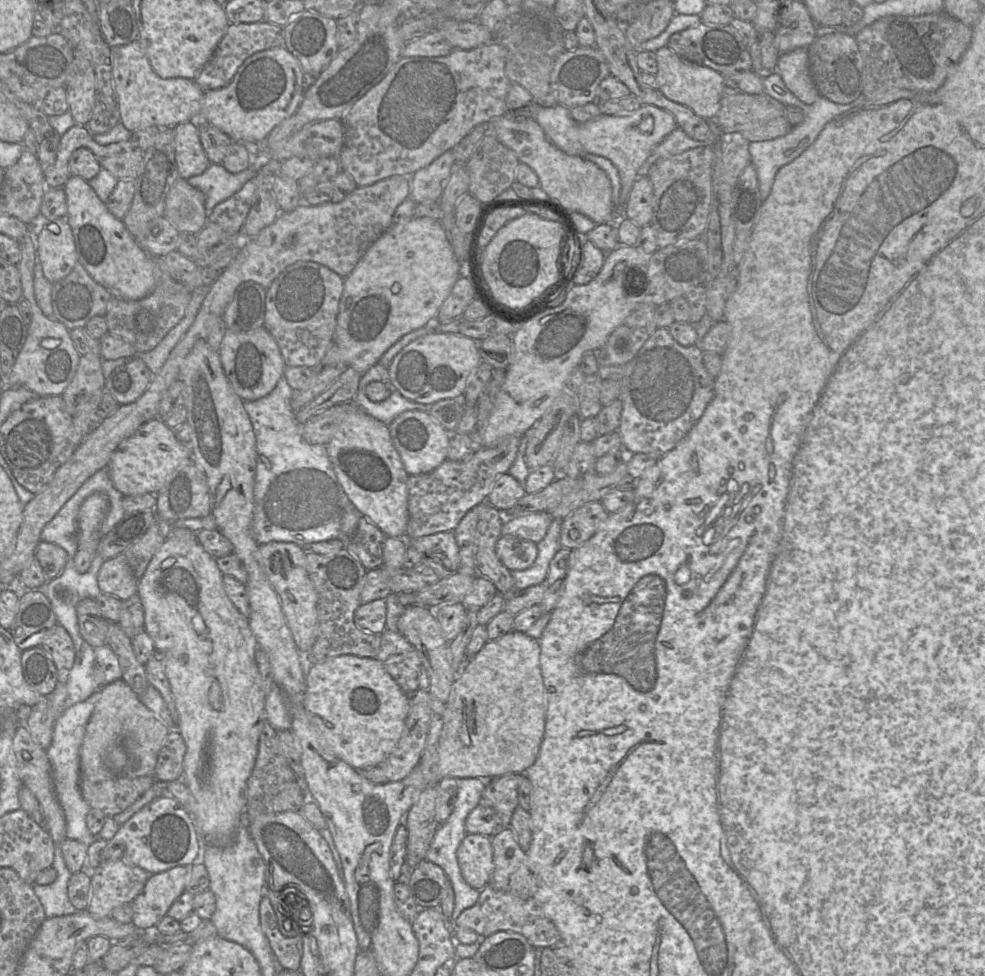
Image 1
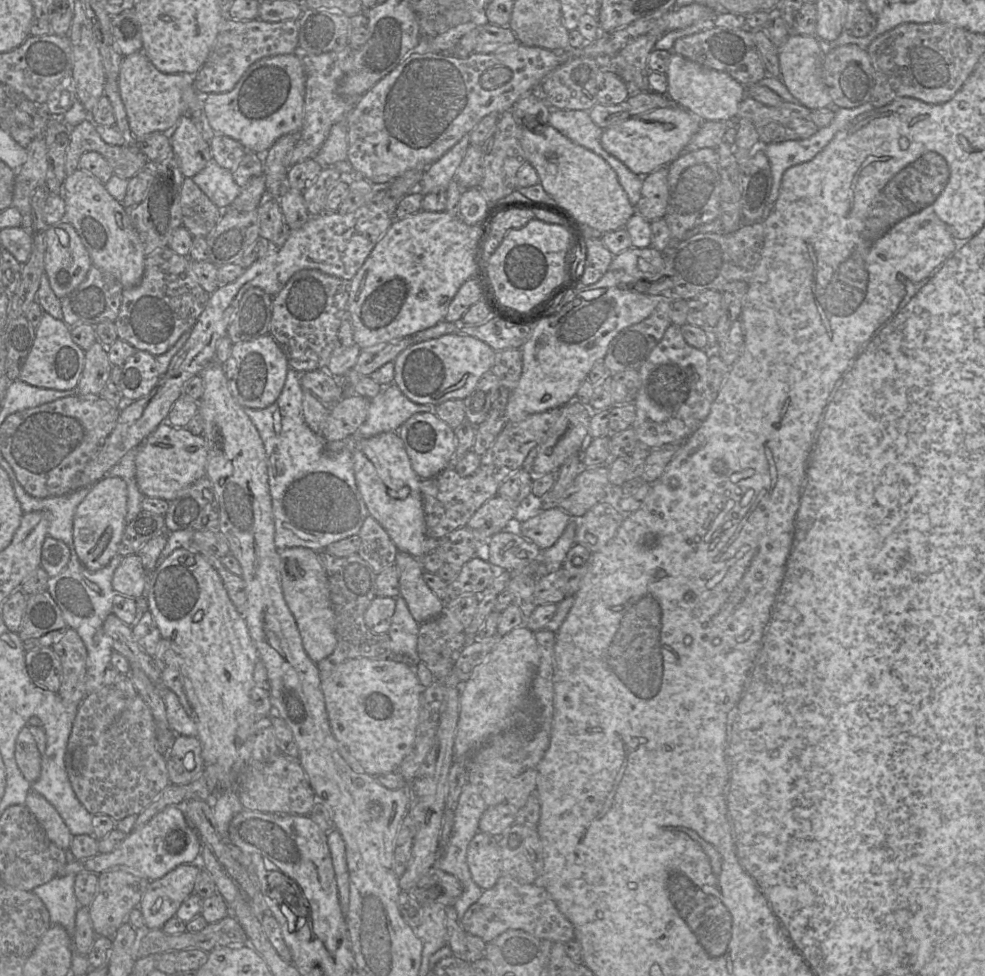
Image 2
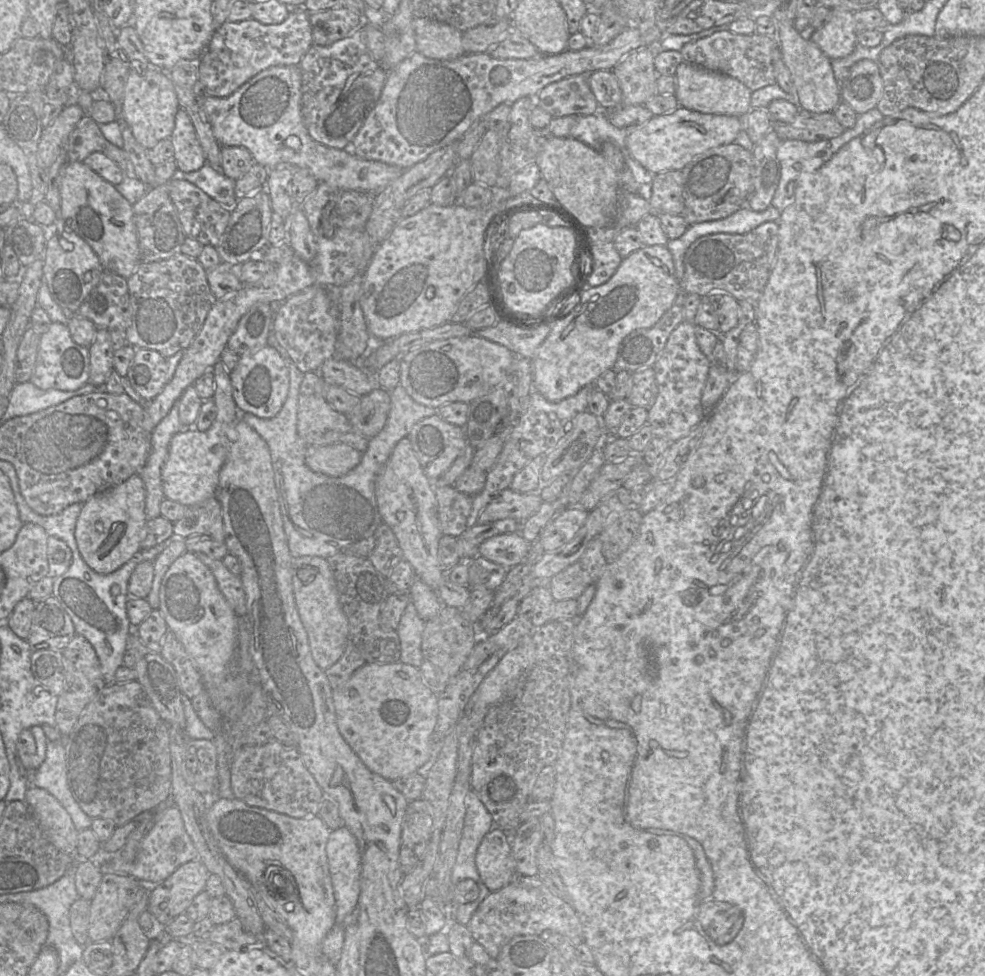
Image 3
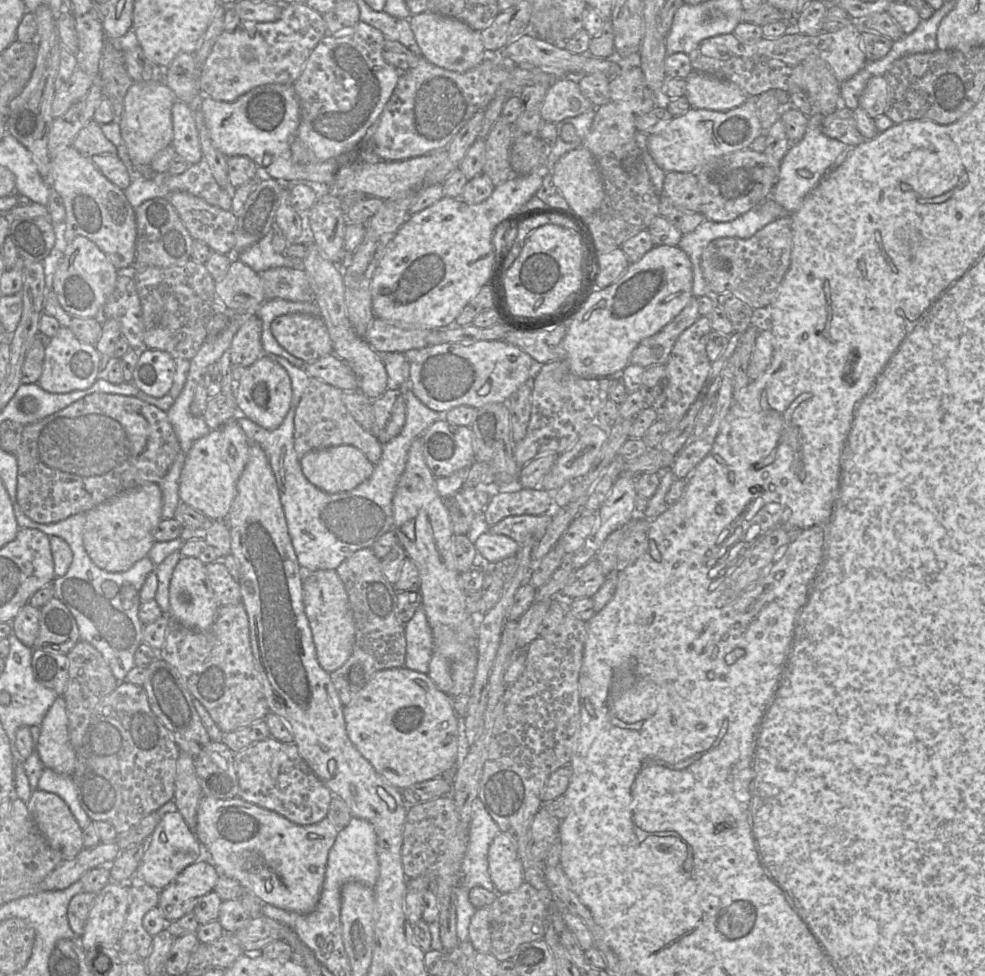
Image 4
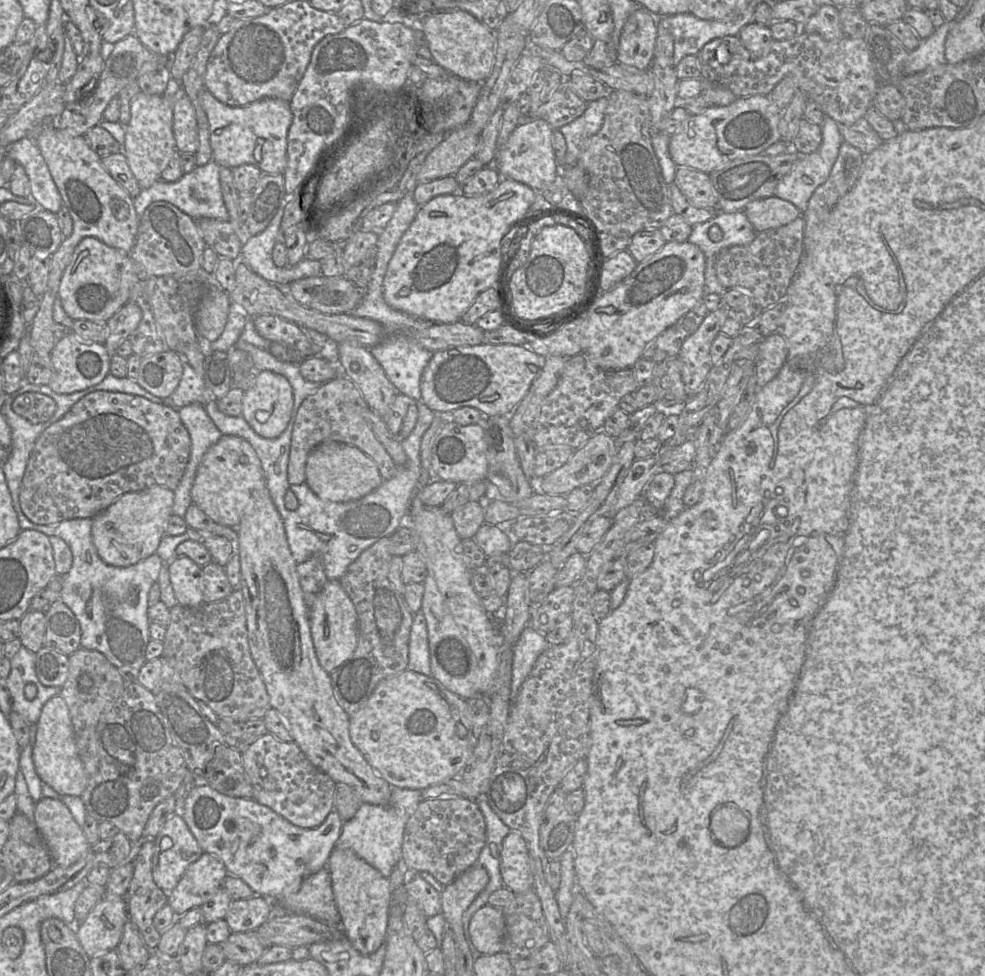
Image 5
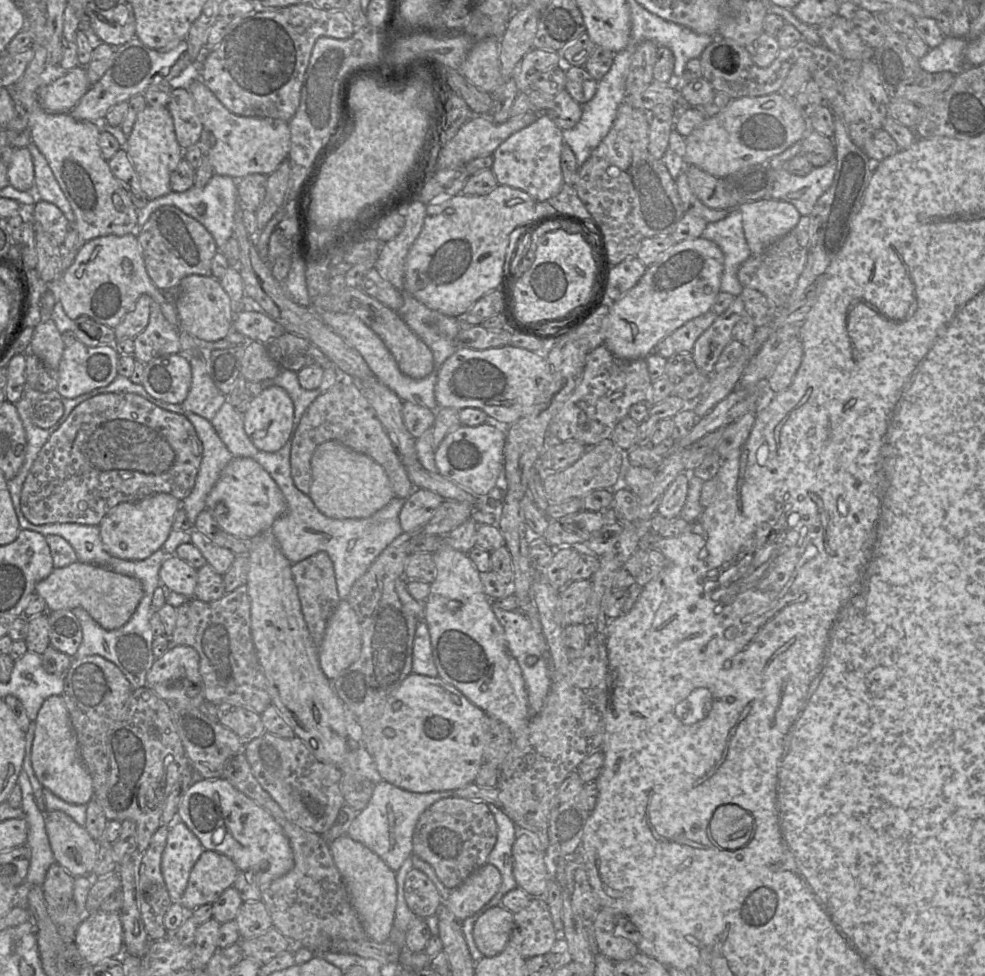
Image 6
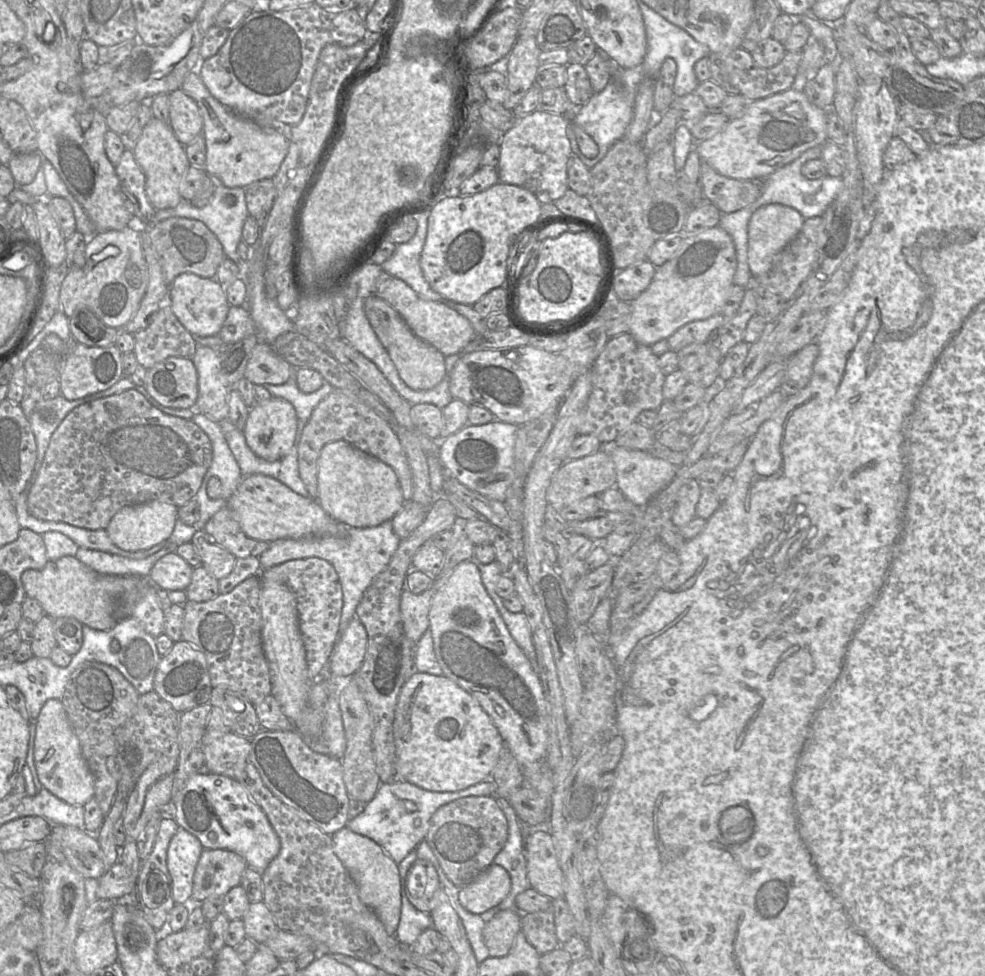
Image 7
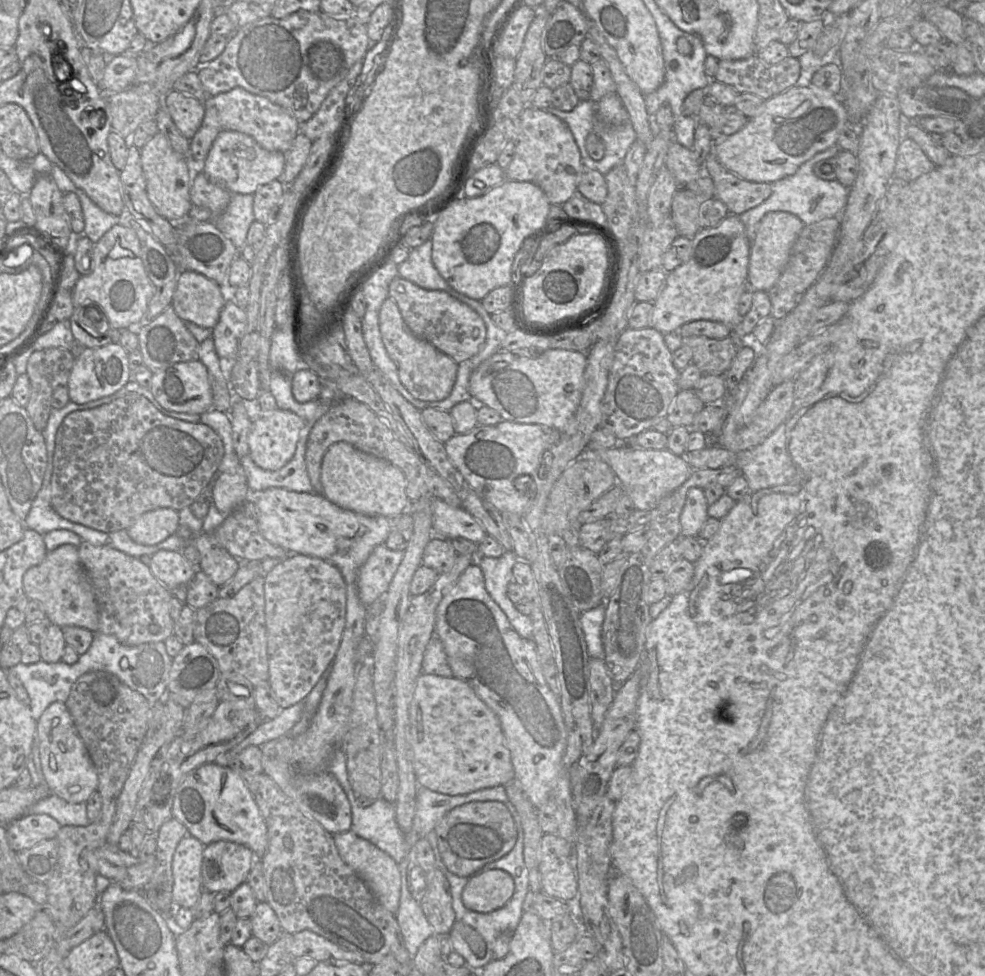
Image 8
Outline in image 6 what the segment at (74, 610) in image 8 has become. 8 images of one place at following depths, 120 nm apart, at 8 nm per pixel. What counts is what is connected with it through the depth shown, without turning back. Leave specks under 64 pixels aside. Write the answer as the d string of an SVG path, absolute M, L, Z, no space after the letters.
M76 561L62 568L54 568L50 575L35 587L46 602L46 612L81 607L104 629L114 630L126 624L135 612L143 587L134 577L116 573L97 564Z

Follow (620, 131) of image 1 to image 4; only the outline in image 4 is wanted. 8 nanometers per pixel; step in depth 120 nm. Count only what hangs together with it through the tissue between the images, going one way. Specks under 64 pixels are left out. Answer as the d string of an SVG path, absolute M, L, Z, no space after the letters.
M749 96L740 106L720 112L691 108L686 114L674 116L658 133L648 136L648 151L665 172L692 172L712 158L749 148L763 129L758 118L758 96Z

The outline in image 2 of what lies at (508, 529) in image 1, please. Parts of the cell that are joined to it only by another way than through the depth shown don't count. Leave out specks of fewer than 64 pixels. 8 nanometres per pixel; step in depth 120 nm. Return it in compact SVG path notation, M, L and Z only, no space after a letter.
M560 508L540 511L537 515L521 522L521 535L545 550L560 538L571 516Z

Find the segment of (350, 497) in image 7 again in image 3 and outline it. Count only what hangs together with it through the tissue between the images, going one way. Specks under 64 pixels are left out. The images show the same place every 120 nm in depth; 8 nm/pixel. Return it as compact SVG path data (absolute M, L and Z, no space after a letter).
M344 443L308 446L305 463L316 473L330 477L341 477L348 474L361 462L362 454Z

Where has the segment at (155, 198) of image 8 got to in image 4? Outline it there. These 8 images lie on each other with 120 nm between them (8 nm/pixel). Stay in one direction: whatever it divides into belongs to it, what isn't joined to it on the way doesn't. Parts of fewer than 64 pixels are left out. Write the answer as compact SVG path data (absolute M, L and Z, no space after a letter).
M161 81L133 82L124 98L119 119L121 137L133 165L150 165L153 157L171 145L173 139L172 107L176 98Z

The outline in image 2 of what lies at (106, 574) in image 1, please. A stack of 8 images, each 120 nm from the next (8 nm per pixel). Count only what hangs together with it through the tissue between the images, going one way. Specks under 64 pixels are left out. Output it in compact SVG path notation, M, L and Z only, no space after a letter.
M137 554L125 556L113 574L112 587L116 593L138 599L144 597L148 573Z

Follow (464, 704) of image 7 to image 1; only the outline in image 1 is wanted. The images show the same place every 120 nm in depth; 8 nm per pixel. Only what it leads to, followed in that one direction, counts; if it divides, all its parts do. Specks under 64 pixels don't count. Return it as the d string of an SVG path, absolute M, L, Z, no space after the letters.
M349 654L332 657L311 666L306 676L303 705L309 722L326 747L352 768L361 769L378 766L394 750L404 729L410 696L401 690L378 659Z

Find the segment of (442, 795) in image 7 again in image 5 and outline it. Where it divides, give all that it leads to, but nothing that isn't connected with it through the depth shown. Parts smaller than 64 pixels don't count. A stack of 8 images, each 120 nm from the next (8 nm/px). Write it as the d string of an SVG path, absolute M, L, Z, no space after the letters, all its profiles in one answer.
M391 787L390 799L386 805L362 803L352 819L344 822L336 848L352 850L388 878L402 858L405 826L422 800L421 790Z

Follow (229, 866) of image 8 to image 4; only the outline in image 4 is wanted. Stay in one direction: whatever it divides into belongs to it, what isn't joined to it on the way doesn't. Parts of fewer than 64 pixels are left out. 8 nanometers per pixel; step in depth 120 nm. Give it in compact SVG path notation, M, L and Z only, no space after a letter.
M203 857L187 866L160 891L157 907L168 922L180 919L193 912L201 897L214 891L220 874L214 863Z

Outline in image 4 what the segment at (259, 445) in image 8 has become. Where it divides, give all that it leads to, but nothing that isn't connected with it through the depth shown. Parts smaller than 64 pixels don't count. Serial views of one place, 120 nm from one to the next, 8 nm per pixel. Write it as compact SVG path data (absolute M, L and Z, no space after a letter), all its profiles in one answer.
M263 354L236 384L239 413L267 430L277 429L284 421L292 400L292 384L288 372L279 363Z

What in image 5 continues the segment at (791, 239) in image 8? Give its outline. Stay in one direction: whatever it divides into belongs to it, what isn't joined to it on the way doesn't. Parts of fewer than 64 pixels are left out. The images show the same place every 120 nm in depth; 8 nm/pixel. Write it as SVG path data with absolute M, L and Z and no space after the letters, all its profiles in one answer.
M774 195L748 203L743 211L757 233L789 224L802 213L790 201Z

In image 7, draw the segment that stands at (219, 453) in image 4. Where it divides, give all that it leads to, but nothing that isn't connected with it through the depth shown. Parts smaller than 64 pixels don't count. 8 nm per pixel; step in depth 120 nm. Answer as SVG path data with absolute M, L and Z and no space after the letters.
M263 474L244 476L226 505L236 515L242 531L250 538L274 542L279 539L301 539L309 536L337 536L341 530L350 528L330 517L316 499L303 497L279 480Z

